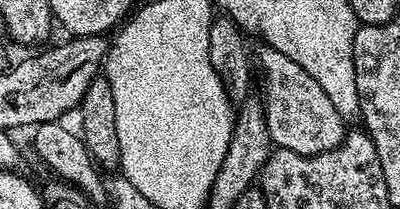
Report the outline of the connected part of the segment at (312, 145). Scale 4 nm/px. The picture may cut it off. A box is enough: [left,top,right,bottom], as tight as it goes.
[255,46,347,156]

